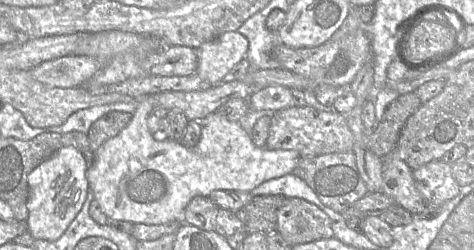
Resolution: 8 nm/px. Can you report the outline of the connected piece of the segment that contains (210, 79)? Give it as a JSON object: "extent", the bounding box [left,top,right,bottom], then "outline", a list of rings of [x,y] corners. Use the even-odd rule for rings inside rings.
{"extent":[196,30,248,86],"outline":[[[238,30],[201,44],[196,48],[196,74],[210,86],[223,83],[224,76],[246,57],[248,47],[248,39]]]}

